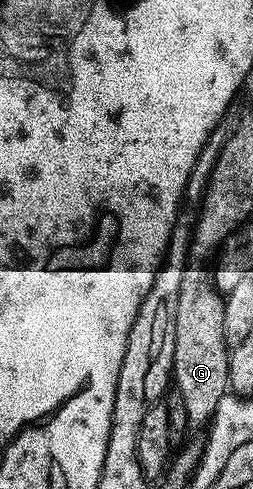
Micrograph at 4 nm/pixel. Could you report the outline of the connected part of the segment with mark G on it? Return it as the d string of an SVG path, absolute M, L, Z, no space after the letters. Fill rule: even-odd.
M198 275L185 277L178 304L174 328L174 360L172 378L174 390L181 394L182 404L188 413L189 427L203 427L216 413L218 404L228 389L228 356L230 344L224 338L224 298L210 288Z

